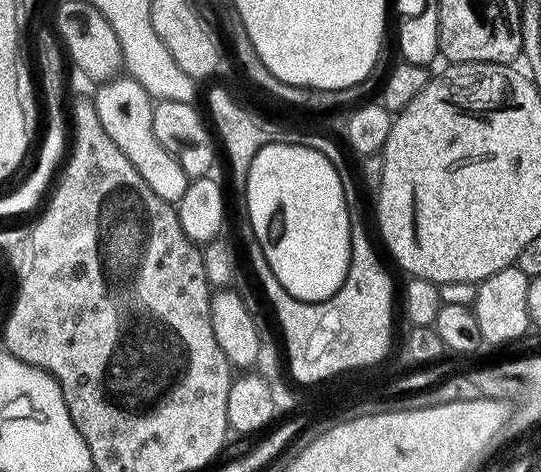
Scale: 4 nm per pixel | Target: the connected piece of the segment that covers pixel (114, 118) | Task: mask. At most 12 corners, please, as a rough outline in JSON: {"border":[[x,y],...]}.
{"border":[[128,75],[95,96],[103,131],[164,201],[191,178],[155,135],[154,98]]}

